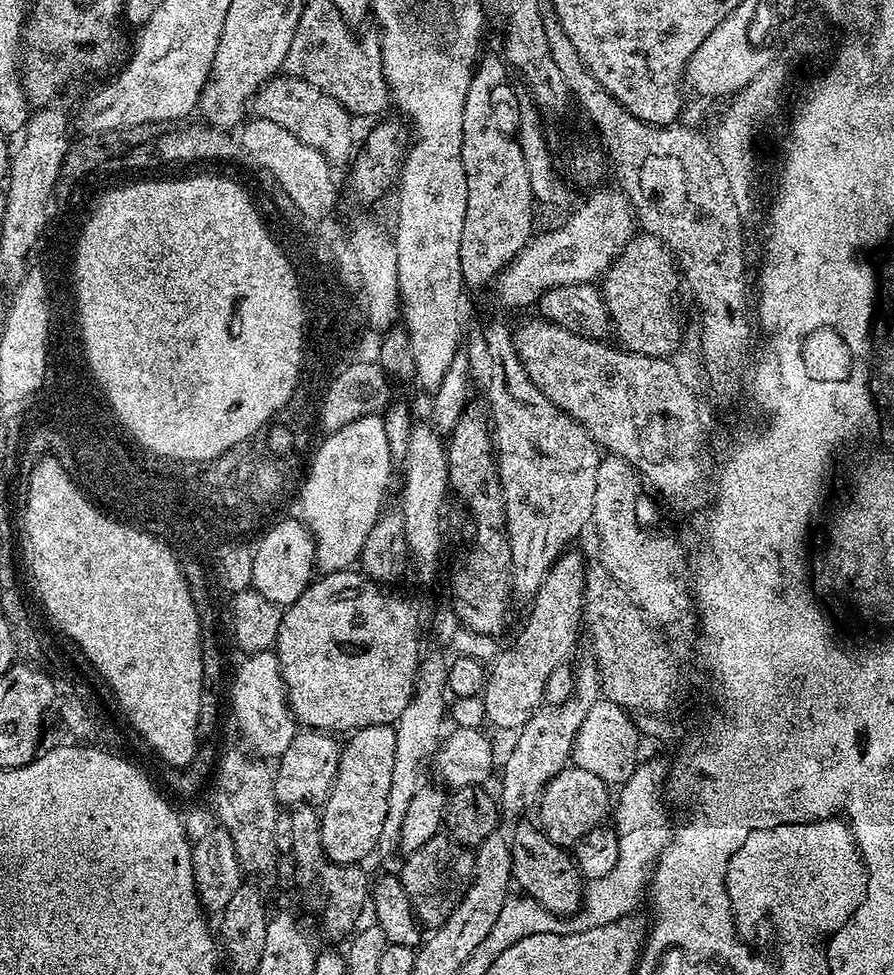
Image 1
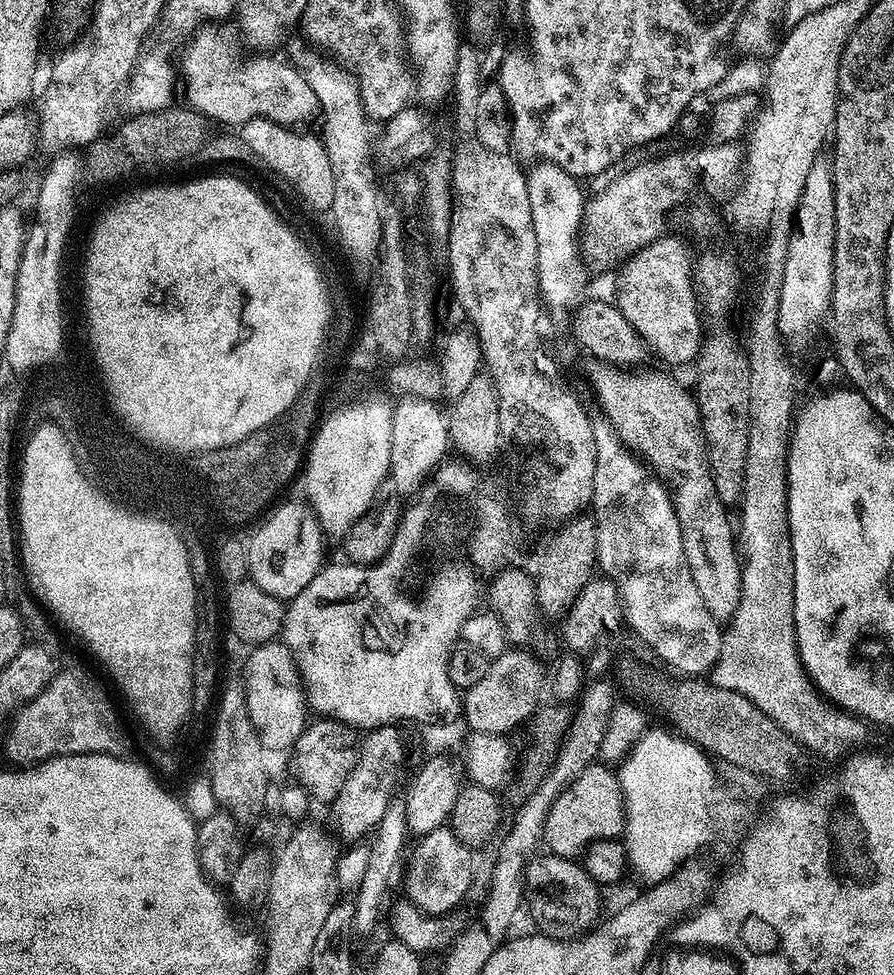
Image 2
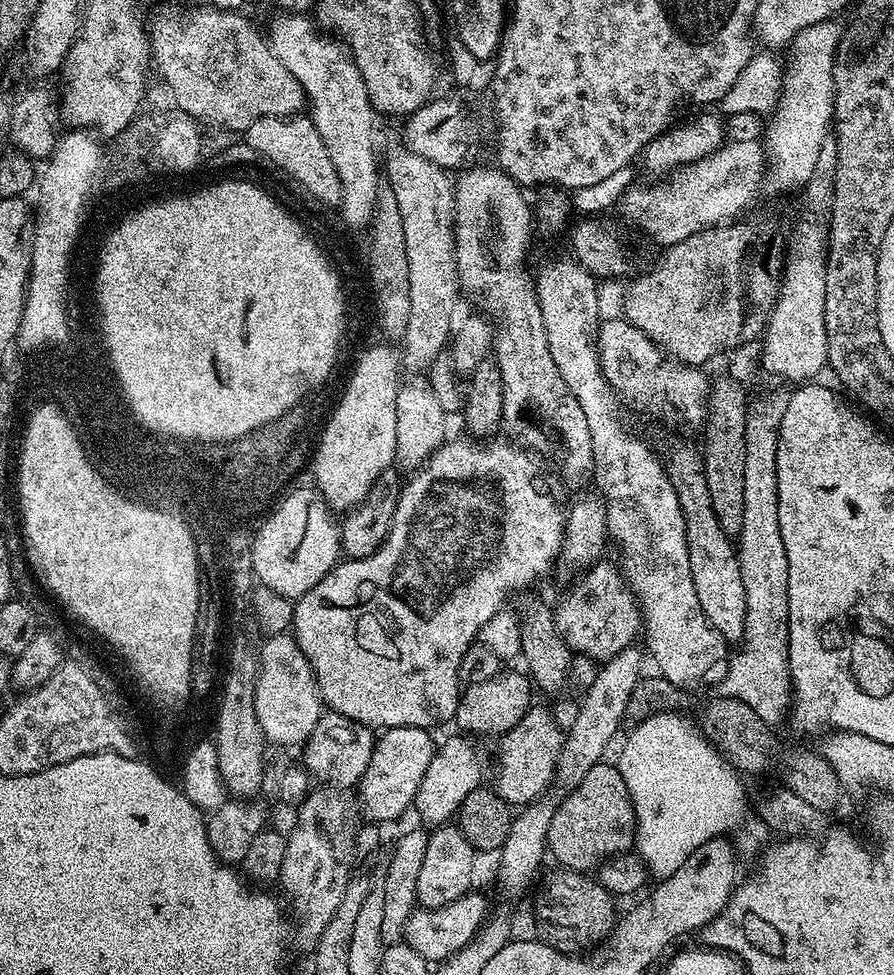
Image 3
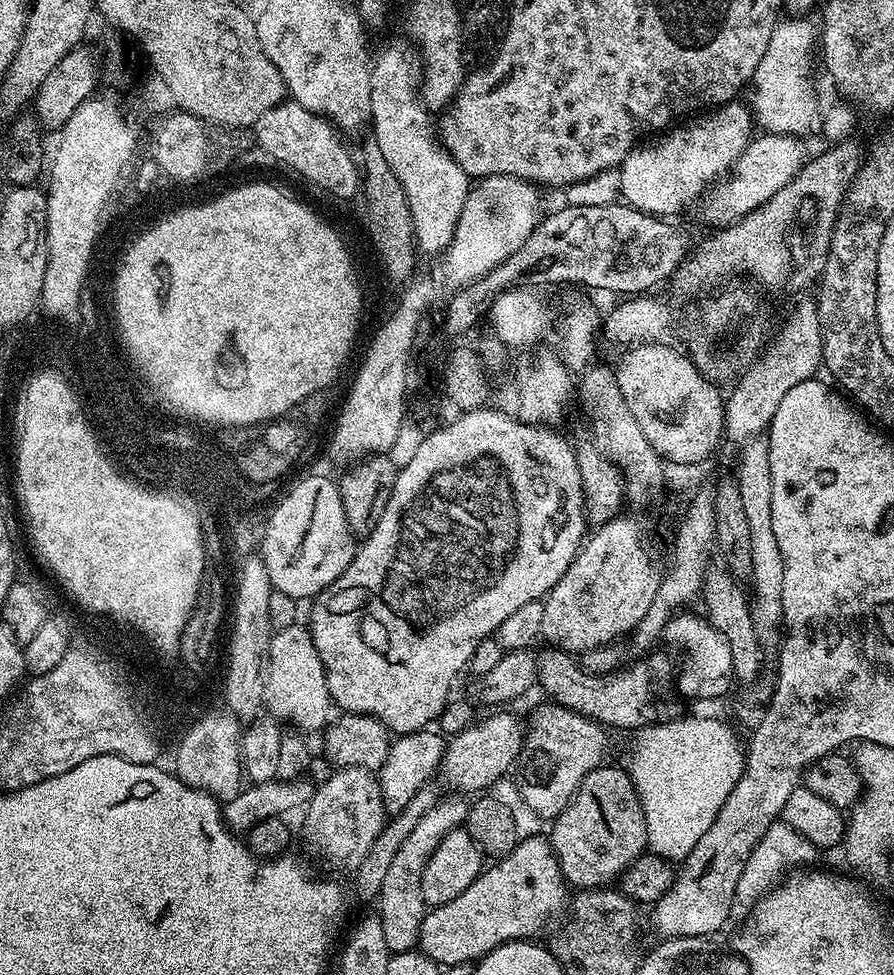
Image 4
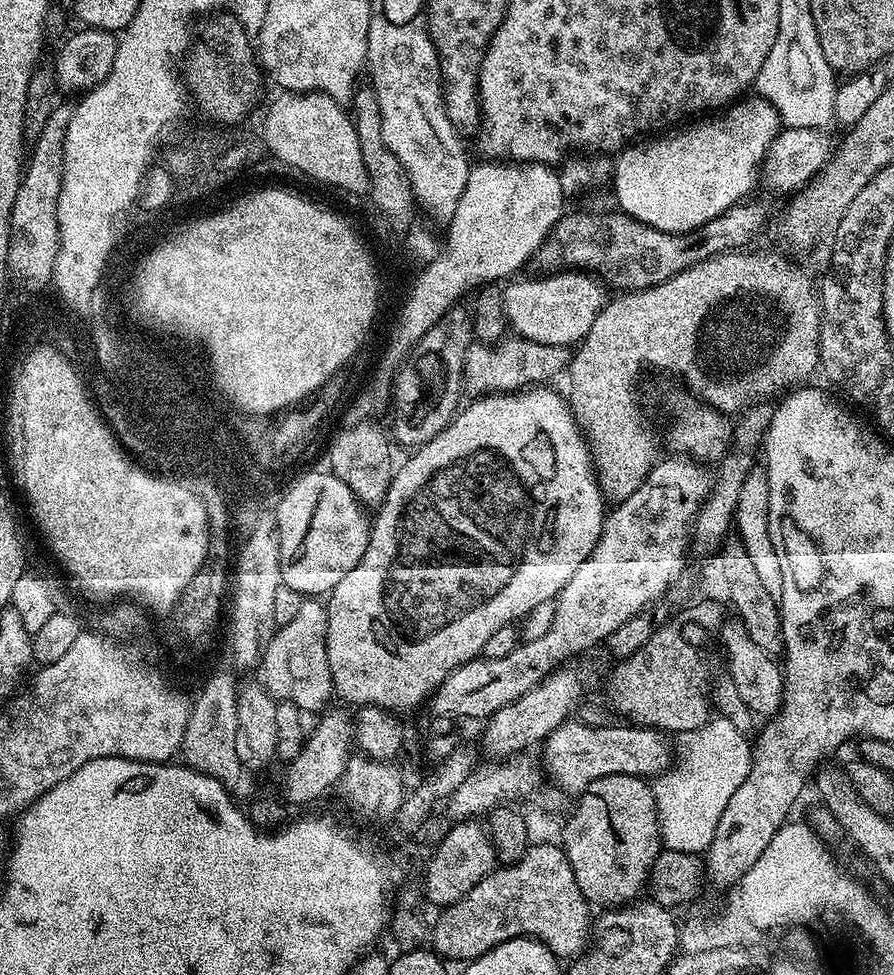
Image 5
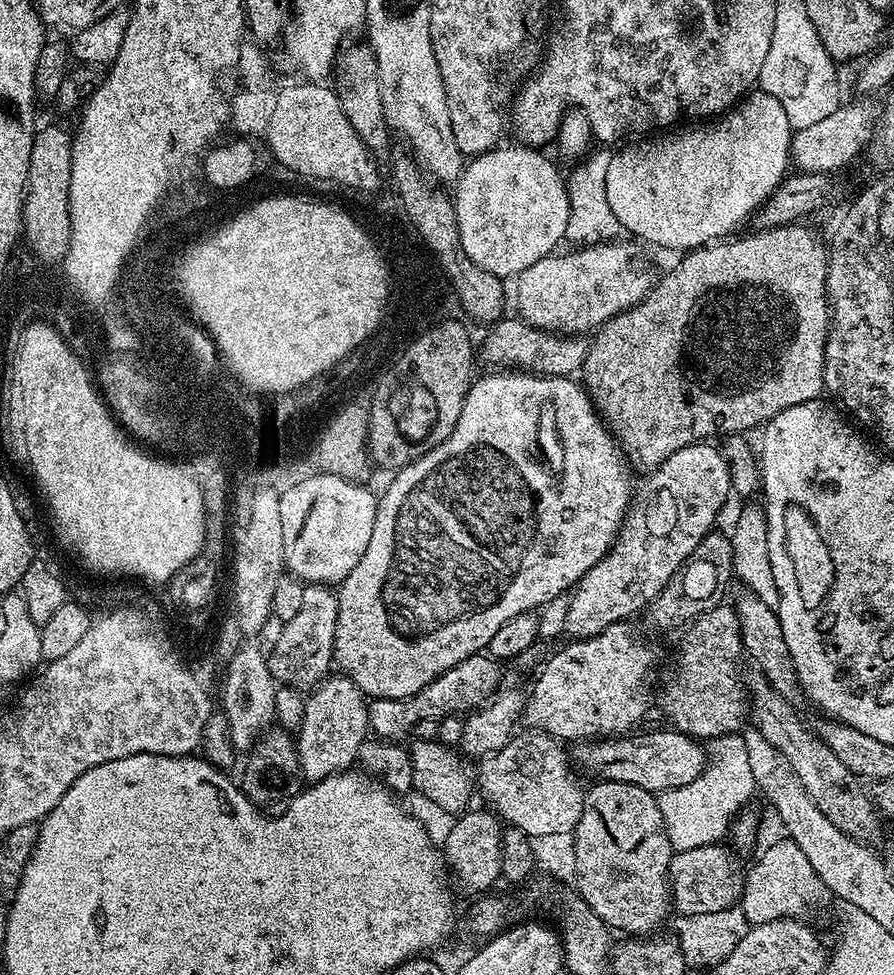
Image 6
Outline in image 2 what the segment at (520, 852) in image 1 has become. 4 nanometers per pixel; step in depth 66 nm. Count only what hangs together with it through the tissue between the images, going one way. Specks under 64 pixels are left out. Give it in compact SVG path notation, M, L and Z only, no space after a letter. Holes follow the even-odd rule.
M544 854L544 856L533 855L524 867L523 882L527 895L532 895L532 916L541 933L545 936L557 938L580 938L589 931L601 919L600 892L601 885L590 878L590 874L584 869L583 863L567 856L555 856Z

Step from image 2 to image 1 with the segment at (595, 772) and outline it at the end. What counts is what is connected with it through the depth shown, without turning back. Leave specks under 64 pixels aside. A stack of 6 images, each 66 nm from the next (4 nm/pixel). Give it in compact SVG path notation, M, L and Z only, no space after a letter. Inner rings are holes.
M573 766L564 767L548 781L539 795L538 826L555 845L570 848L578 844L590 829L597 827L610 810L609 787L598 776Z

